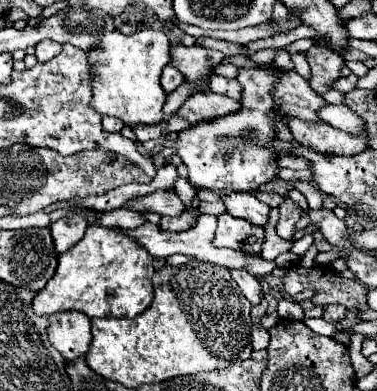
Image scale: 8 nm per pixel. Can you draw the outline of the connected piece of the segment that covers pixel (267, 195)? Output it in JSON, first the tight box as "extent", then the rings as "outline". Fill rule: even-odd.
{"extent":[254,190,284,208],"outline":[[[258,190],[258,192],[254,192],[254,194],[256,194],[258,200],[262,200],[264,204],[268,204],[270,208],[276,208],[276,206],[284,200],[280,194],[274,194],[274,192],[260,192],[260,190]]]}

